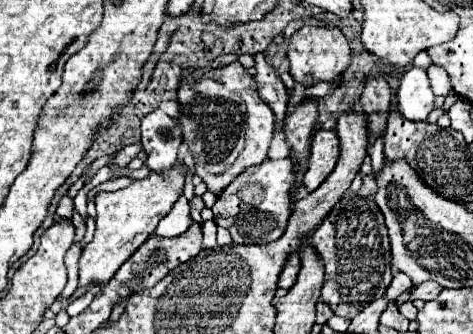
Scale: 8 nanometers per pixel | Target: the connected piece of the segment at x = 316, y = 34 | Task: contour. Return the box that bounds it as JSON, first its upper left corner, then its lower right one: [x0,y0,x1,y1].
[288,25,350,87]

